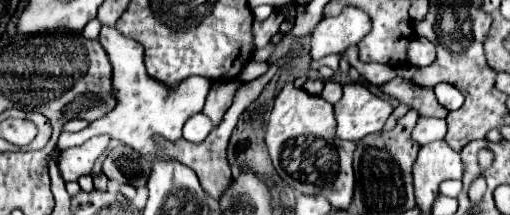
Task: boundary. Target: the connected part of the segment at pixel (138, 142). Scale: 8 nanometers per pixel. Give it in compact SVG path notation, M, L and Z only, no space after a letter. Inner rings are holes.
M105 25L101 28L99 42L107 50L111 66L113 66L113 90L115 90L115 96L117 96L117 106L107 116L91 122L81 132L63 132L59 136L57 148L65 150L65 148L81 146L91 136L109 134L111 138L121 140L123 144L131 146L135 152L139 152L141 156L145 156L149 160L159 160L159 162L175 160L173 156L169 156L155 142L155 136L161 136L161 138L165 138L171 144L177 142L181 138L183 124L193 114L199 114L203 110L207 92L211 88L211 80L203 80L199 76L193 76L191 80L183 80L183 84L175 92L171 92L171 90L163 88L163 84L159 84L157 80L151 80L147 76L145 64L143 64L143 46L141 44L137 44L133 39L124 37L114 27Z

